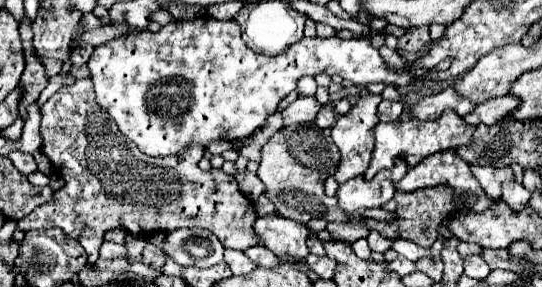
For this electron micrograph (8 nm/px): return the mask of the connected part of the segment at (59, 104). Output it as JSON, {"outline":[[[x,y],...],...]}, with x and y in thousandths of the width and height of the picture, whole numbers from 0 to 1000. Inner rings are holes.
{"outline":[[[168,272],[142,279],[135,300],[116,300],[105,328],[98,328],[76,369],[76,530],[94,557],[98,585],[120,627],[120,648],[105,662],[94,704],[65,725],[54,753],[35,767],[39,801],[79,801],[79,794],[109,794],[120,822],[138,829],[161,878],[164,913],[175,920],[183,899],[183,857],[190,850],[190,815],[205,794],[227,794],[249,822],[275,808],[315,808],[330,794],[382,794],[389,801],[415,864],[452,871],[459,857],[482,850],[478,822],[467,801],[474,767],[474,739],[467,704],[452,690],[437,648],[437,627],[411,592],[375,599],[367,585],[367,557],[375,544],[375,509],[352,502],[338,516],[323,544],[308,551],[271,551],[271,537],[256,530],[256,516],[220,467],[208,411],[197,404],[194,383],[183,383],[175,355],[173,296]]]}

